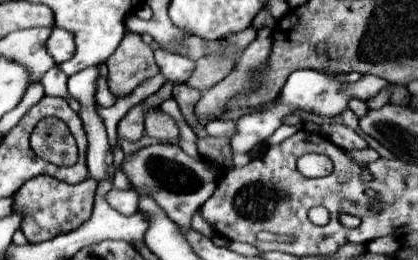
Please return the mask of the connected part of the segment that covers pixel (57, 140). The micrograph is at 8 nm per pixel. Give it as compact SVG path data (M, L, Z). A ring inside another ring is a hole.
M42 118L30 136L30 148L46 162L58 166L76 164L74 136L60 118Z

